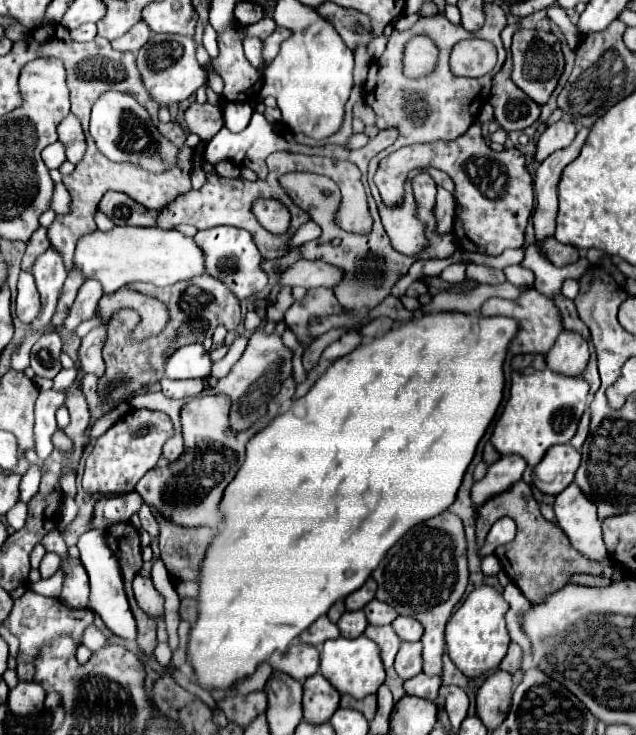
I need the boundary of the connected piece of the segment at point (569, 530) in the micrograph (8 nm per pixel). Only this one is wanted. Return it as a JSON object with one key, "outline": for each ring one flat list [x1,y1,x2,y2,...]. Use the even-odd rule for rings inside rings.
{"outline":[[570,484,562,490,554,500,554,514,558,526,566,532,572,546,580,550,586,558,600,562,602,566,610,566,612,558,608,558,600,520,596,516,596,506,582,494,576,484]]}

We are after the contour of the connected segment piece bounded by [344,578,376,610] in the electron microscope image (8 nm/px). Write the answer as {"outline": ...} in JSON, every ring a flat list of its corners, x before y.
{"outline":[[372,578,366,580,366,584,352,592,344,602,346,602,346,610,362,610,370,600,374,600,374,594,376,594,376,582]]}

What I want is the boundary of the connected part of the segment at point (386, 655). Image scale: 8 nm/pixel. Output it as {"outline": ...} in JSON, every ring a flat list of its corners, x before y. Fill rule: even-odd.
{"outline":[[368,626,364,634,380,646,380,654,382,654,384,666,386,668,392,666,394,664,394,656,400,650,400,638,394,632,394,628,392,626]]}

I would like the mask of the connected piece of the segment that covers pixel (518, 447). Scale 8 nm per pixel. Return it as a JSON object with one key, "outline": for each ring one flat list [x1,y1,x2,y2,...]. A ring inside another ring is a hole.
{"outline":[[524,368,512,372,510,398,494,424,490,442,502,456,518,454,534,468,540,464,550,446,570,442,584,410,588,408,588,388,590,386,582,376,562,376,548,368]]}

